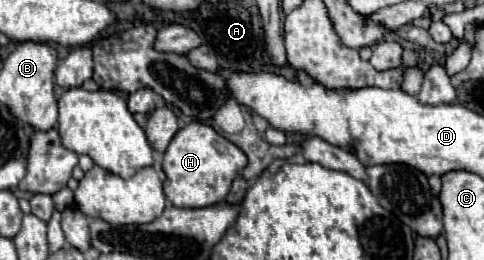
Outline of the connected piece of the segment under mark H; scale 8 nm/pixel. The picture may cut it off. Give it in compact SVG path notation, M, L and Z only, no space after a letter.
M190 122L176 132L170 146L164 152L164 194L178 208L206 208L222 202L230 192L232 180L238 176L238 170L248 164L246 154L220 136L212 126L202 122Z

